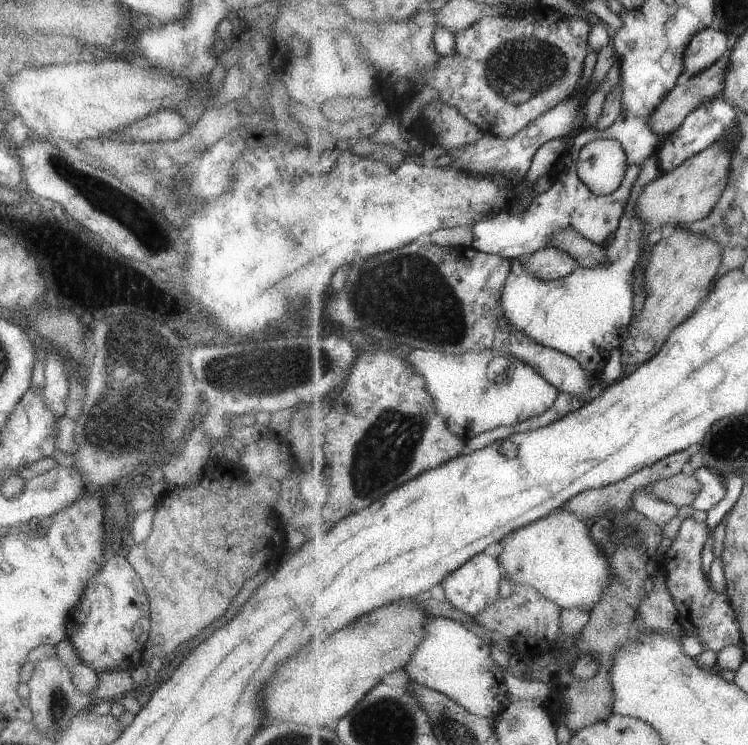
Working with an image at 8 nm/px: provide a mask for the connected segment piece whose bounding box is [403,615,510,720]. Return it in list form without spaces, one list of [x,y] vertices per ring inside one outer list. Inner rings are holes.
[[[428,615],[425,627],[427,633],[420,650],[416,649],[403,675],[409,681],[447,694],[475,715],[496,720],[510,704],[506,673],[492,656],[493,643],[480,631],[454,618]]]

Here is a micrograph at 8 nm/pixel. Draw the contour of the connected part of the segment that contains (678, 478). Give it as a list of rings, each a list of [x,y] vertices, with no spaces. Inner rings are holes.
[[[680,473],[672,478],[658,481],[648,488],[656,498],[677,504],[681,508],[696,502],[703,484],[694,475]]]

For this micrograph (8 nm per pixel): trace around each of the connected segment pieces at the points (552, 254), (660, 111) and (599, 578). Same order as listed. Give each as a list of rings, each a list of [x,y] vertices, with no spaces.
[[[548,247],[525,258],[527,269],[541,279],[555,281],[571,277],[580,267],[581,262],[567,250]]]
[[[730,54],[724,55],[714,66],[711,66],[710,69],[705,70],[696,77],[687,78],[668,94],[651,118],[653,131],[659,136],[660,140],[662,137],[678,130],[689,115],[694,113],[696,109],[708,101],[714,101],[716,98],[720,98],[725,94],[725,90],[727,89],[727,77],[731,70],[731,60],[732,57],[730,57]]]
[[[556,510],[542,520],[512,533],[496,546],[496,550],[513,584],[526,583],[536,587],[546,598],[557,602],[564,611],[579,608],[592,612],[602,600],[607,582],[611,581],[611,565],[599,543],[593,538],[587,520],[580,520],[578,514],[570,511]]]

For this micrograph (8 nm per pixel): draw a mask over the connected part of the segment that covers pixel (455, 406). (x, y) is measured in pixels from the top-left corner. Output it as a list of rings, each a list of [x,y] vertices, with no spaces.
[[[426,349],[414,350],[414,354],[410,354],[409,363],[420,371],[428,379],[428,388],[436,398],[436,406],[441,415],[447,418],[449,427],[465,440],[476,438],[488,431],[499,429],[500,427],[513,427],[520,422],[526,422],[534,416],[544,414],[546,410],[550,410],[554,406],[554,402],[560,396],[559,387],[553,385],[541,372],[538,372],[530,363],[525,360],[518,359],[514,364],[516,371],[513,375],[511,383],[504,385],[490,382],[488,380],[488,363],[496,356],[506,356],[513,360],[514,356],[507,353],[500,353],[488,349],[482,352],[465,352],[460,354],[452,354],[438,351],[429,351]]]

